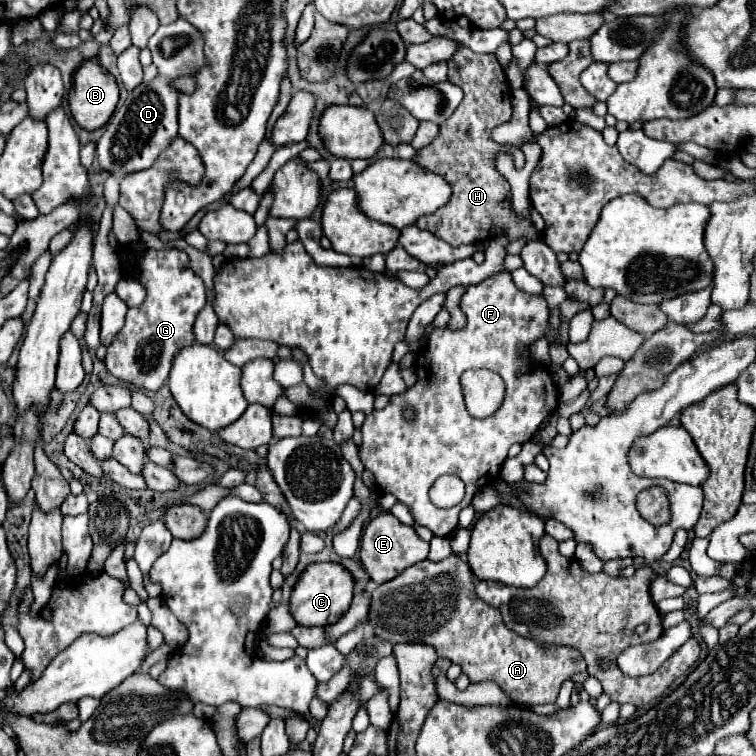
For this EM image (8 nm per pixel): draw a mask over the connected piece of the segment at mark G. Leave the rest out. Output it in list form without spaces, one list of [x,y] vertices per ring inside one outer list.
[[[148,249],[138,259],[136,281],[146,287],[146,299],[140,307],[128,309],[126,323],[104,357],[106,369],[136,389],[158,391],[168,379],[174,355],[194,343],[192,325],[206,303],[206,289],[188,263],[188,255],[178,249]]]

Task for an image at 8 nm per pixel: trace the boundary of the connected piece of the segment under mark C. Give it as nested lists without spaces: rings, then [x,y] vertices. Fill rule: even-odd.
[[[312,563],[300,575],[292,591],[290,613],[298,625],[310,625],[310,627],[332,625],[348,611],[352,593],[354,593],[354,577],[346,567],[342,567],[340,563]]]

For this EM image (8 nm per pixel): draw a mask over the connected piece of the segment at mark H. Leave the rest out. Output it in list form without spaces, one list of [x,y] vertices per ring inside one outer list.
[[[460,45],[448,61],[448,81],[464,91],[464,99],[452,113],[452,117],[440,125],[434,143],[418,151],[414,163],[442,175],[452,187],[452,199],[436,213],[422,217],[418,221],[418,227],[430,231],[450,247],[484,243],[496,237],[498,231],[506,231],[512,239],[518,239],[522,235],[526,235],[530,241],[538,239],[538,231],[534,229],[532,221],[514,219],[510,185],[494,165],[488,165],[488,159],[494,161],[496,153],[500,153],[502,149],[490,139],[490,131],[496,125],[506,123],[512,115],[510,85],[506,81],[504,69],[494,55],[472,53],[472,49]]]

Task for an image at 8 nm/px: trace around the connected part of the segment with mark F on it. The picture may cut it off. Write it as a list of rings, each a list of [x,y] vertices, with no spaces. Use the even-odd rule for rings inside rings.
[[[498,273],[484,279],[482,283],[470,285],[460,301],[460,309],[468,317],[466,329],[458,333],[450,333],[450,329],[432,331],[426,349],[420,351],[416,357],[416,375],[418,375],[416,385],[408,387],[404,393],[392,395],[388,405],[380,411],[372,411],[362,425],[364,443],[360,449],[360,459],[364,467],[374,473],[378,489],[382,493],[392,493],[398,501],[408,505],[410,511],[414,513],[416,523],[428,527],[438,537],[448,537],[458,527],[458,513],[470,505],[474,493],[490,485],[490,481],[494,483],[494,479],[500,473],[500,465],[506,461],[510,445],[526,443],[540,429],[542,421],[548,415],[552,415],[558,407],[558,387],[554,385],[550,373],[544,367],[538,367],[530,359],[532,343],[542,339],[548,327],[550,309],[544,295],[530,295],[526,291],[520,291],[514,285],[510,273]],[[468,369],[490,369],[498,373],[506,383],[506,397],[502,407],[486,419],[472,417],[464,405],[460,375]],[[404,405],[414,407],[416,411],[414,421],[406,421],[402,417]],[[440,475],[456,475],[466,485],[464,499],[452,509],[440,509],[428,497],[432,483]]]

